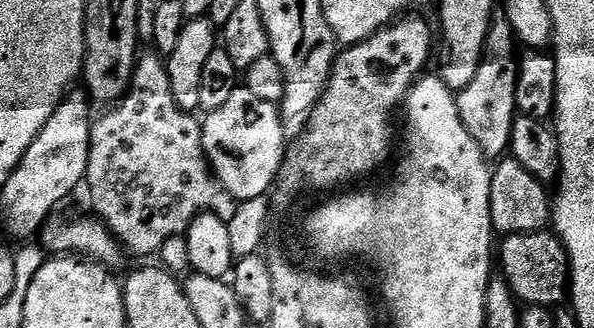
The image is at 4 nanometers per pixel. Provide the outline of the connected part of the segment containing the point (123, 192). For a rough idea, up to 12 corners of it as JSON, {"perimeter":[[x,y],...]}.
{"perimeter":[[167,61],[135,63],[93,121],[93,215],[157,257],[238,204],[211,173]]}

